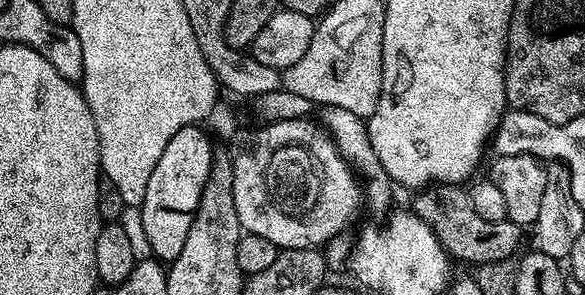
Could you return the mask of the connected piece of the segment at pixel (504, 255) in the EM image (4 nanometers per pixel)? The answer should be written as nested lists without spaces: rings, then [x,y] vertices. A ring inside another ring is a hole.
[[[430,185],[418,190],[411,204],[413,214],[422,219],[437,235],[445,252],[454,260],[462,259],[465,263],[480,265],[491,261],[503,261],[510,258],[513,250],[521,243],[523,229],[509,219],[487,221],[471,209],[469,192],[461,185]]]

